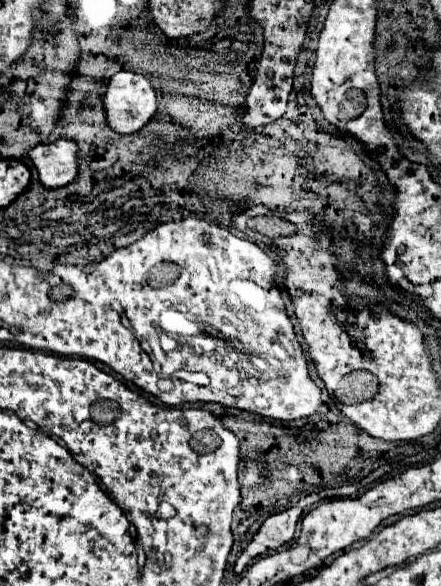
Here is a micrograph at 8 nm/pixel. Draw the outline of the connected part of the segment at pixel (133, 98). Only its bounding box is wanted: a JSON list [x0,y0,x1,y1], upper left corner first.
[102,74,156,134]

